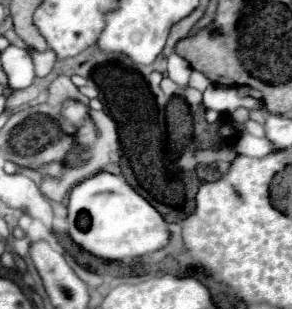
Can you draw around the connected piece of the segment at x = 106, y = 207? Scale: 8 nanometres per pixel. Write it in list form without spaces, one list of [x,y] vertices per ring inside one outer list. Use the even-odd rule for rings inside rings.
[[[104,171],[84,179],[72,189],[68,201],[68,233],[82,249],[108,261],[142,257],[160,251],[170,241],[170,231],[164,217],[142,195],[138,195],[124,177],[120,179],[120,175]],[[82,215],[90,215],[90,229],[86,231],[78,225]]]

